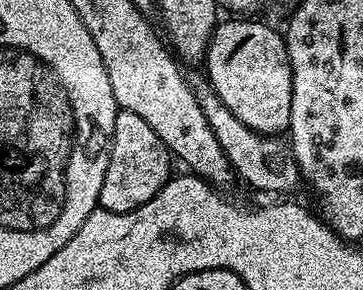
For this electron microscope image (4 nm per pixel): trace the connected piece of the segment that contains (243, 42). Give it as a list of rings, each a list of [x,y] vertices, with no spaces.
[[[254,18],[226,19],[215,27],[206,47],[205,79],[220,102],[224,102],[244,126],[267,134],[285,133],[290,126],[292,70],[283,33],[258,20],[250,20]]]

